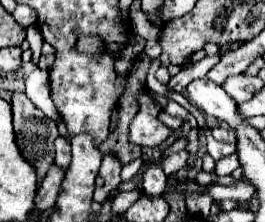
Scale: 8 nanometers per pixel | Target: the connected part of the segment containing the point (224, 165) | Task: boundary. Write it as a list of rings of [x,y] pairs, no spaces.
[[[238,152],[230,154],[230,156],[224,156],[216,162],[216,174],[218,176],[226,176],[226,174],[232,174],[238,166]]]

